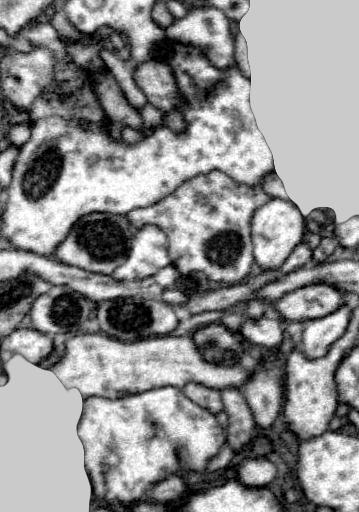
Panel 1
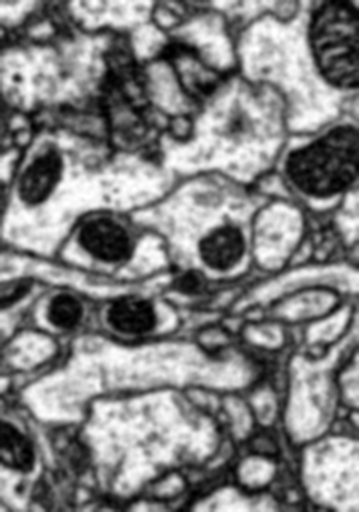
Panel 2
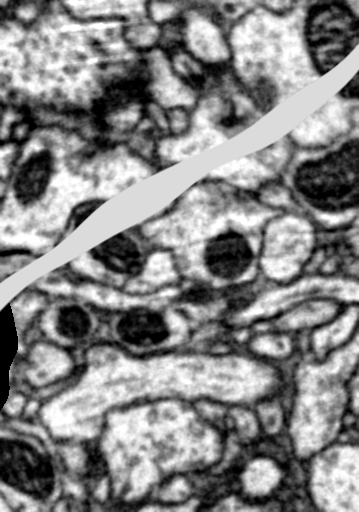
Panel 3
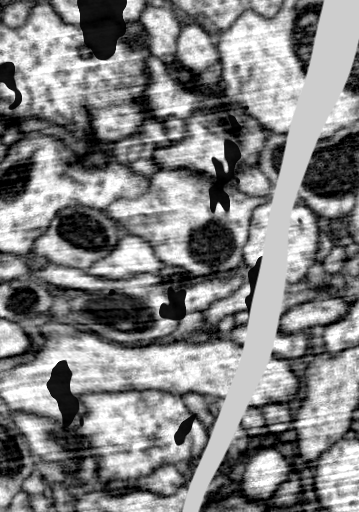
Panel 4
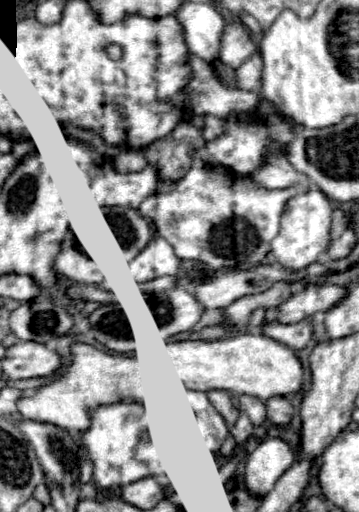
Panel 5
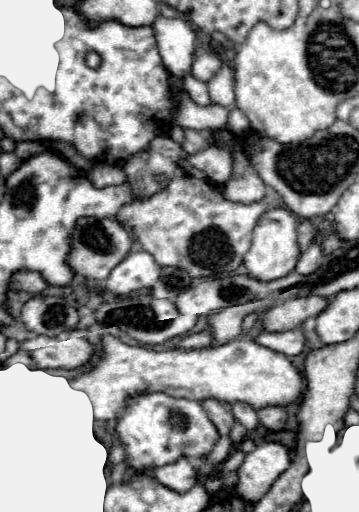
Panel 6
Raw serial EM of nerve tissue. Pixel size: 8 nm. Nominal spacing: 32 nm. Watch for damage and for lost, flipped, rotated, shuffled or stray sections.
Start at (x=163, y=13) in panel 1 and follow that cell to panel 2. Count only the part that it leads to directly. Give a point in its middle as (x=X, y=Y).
(x=166, y=20)

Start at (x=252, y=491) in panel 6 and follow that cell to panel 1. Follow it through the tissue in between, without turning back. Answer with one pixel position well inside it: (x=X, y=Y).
(x=254, y=472)

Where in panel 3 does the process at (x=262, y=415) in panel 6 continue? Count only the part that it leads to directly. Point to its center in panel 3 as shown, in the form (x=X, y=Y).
(x=271, y=412)

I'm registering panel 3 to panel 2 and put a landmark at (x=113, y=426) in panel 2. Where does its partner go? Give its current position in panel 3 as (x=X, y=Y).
(x=122, y=437)

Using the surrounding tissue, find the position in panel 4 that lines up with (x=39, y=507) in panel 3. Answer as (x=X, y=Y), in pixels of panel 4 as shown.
(x=7, y=481)

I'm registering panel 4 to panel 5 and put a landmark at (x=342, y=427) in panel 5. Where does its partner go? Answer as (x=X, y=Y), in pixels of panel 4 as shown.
(x=340, y=437)

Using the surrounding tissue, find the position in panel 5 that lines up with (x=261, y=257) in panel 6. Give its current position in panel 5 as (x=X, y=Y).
(x=291, y=243)

